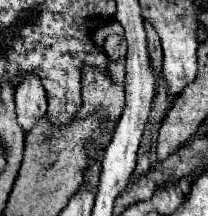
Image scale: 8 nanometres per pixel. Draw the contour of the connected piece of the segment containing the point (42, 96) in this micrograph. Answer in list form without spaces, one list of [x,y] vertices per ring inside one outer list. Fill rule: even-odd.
[[[26,75],[16,87],[16,115],[24,131],[30,131],[46,115],[46,93],[38,77]]]

